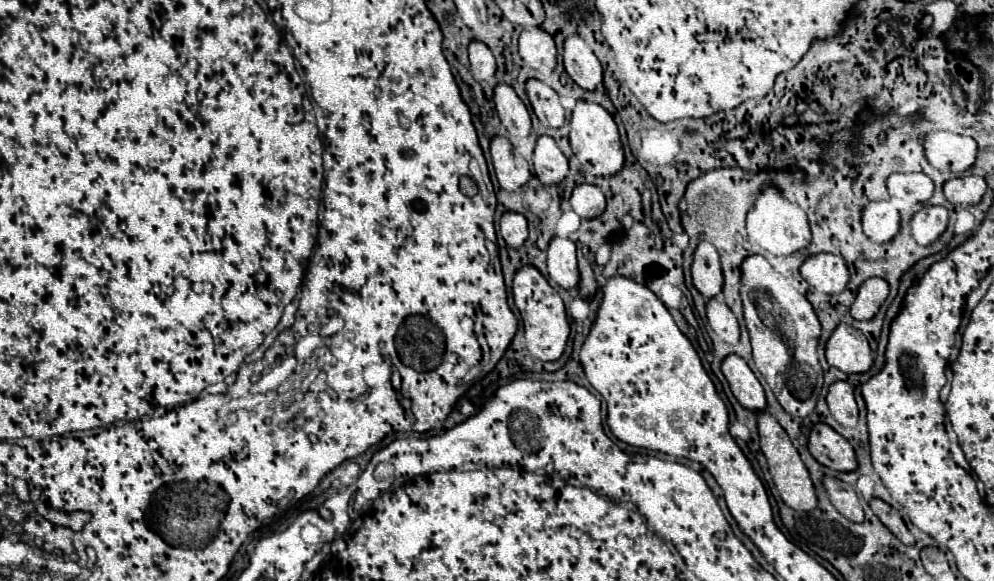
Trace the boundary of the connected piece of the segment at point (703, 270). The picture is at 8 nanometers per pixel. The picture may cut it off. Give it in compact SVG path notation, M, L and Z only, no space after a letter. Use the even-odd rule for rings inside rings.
M700 242L692 262L692 282L704 298L716 298L722 292L722 268L716 248L710 242Z

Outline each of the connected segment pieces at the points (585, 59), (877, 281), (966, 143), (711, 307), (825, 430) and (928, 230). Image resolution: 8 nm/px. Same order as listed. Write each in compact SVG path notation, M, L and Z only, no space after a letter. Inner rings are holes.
M568 36L564 42L564 68L568 76L584 90L594 90L602 82L602 66L596 54L580 36Z
M868 278L856 290L856 298L850 306L850 316L854 320L870 320L878 312L886 296L888 296L888 282L884 278Z
M934 132L922 138L926 160L942 172L964 172L976 160L976 142L952 132Z
M708 300L706 306L706 316L710 322L710 328L726 342L726 344L736 344L740 338L740 326L732 310L726 306L722 300Z
M824 422L814 424L808 436L808 450L826 468L840 472L848 472L856 468L854 448L848 444L844 436L840 436L834 428L830 428Z
M926 206L912 218L910 232L916 244L928 246L946 230L946 224L948 224L948 210L944 206Z

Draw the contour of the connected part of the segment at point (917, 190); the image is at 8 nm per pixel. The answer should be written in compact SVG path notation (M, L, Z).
M892 174L886 186L892 198L900 198L912 204L924 204L934 192L934 182L926 174Z

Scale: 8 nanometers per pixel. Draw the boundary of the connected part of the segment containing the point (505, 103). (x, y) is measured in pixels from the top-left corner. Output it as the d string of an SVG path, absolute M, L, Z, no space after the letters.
M498 84L494 88L494 102L504 128L514 138L526 138L530 134L530 114L514 88L508 84Z

